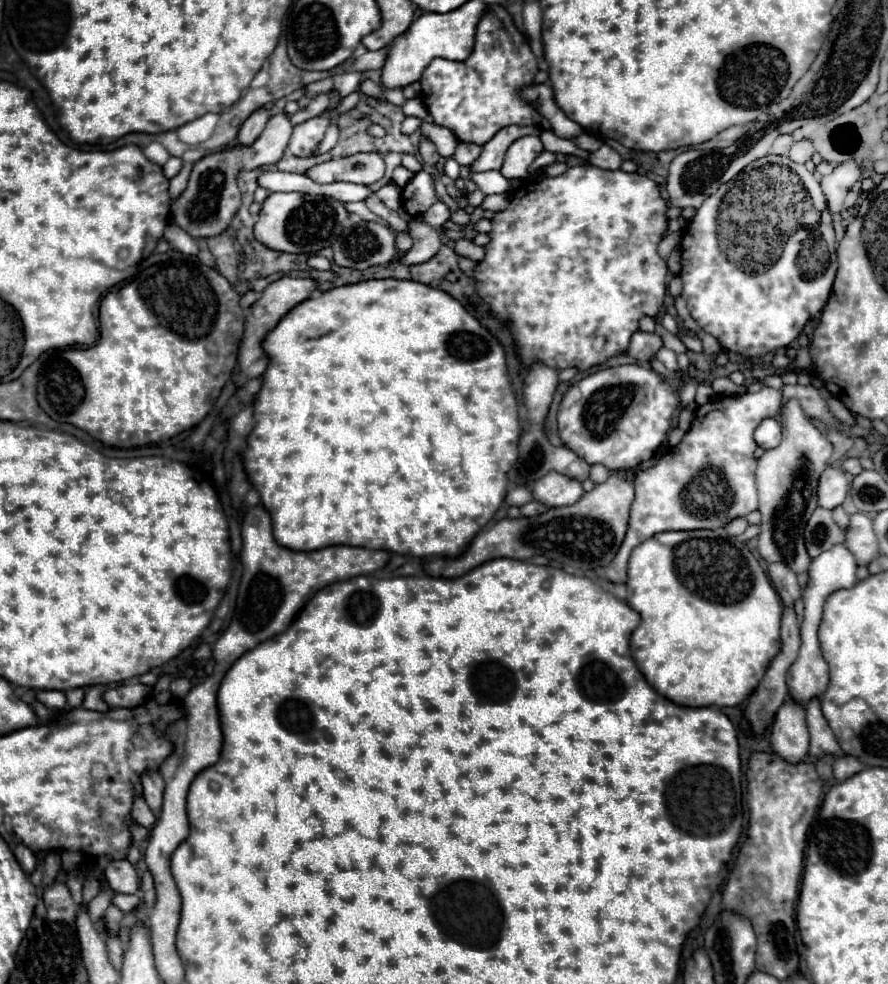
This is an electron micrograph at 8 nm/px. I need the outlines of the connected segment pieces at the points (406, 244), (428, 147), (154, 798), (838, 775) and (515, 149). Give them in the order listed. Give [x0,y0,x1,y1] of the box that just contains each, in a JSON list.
[[395,232,411,256],[419,138,439,166],[143,772,165,816],[833,756,863,782],[501,136,543,178]]

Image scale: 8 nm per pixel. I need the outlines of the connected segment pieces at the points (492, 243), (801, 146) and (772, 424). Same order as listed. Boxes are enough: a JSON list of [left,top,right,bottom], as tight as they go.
[[473,166,669,370],[789,140,815,164],[755,418,781,450]]

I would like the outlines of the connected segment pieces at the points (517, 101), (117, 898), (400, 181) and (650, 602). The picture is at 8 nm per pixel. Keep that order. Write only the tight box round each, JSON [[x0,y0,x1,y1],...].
[[421,4,539,146],[113,894,141,914],[393,165,413,188],[627,530,783,706]]

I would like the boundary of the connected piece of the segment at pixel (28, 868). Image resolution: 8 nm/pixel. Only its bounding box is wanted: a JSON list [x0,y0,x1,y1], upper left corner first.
[15,844,37,874]

